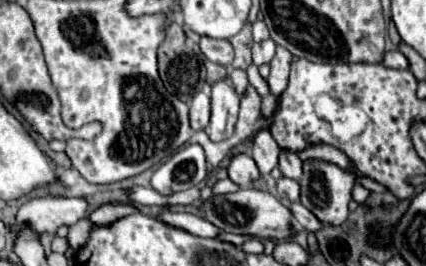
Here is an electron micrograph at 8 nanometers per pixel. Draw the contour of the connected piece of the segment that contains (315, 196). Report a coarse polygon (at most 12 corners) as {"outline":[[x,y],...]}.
{"outline":[[305,160],[301,204],[323,224],[349,216],[355,174]]}

